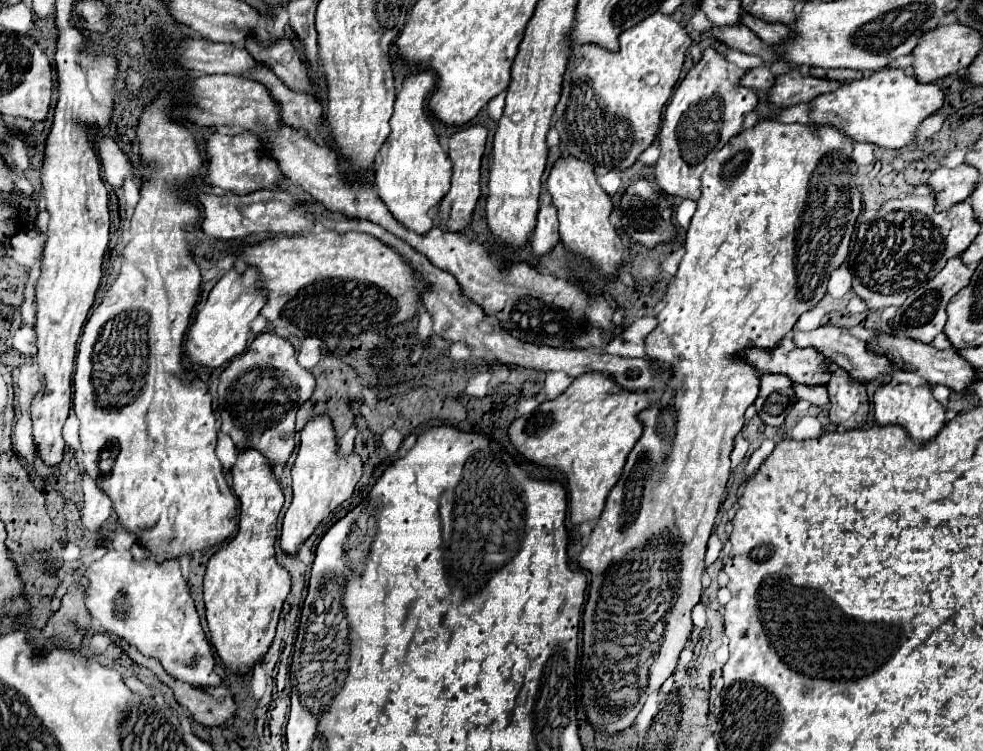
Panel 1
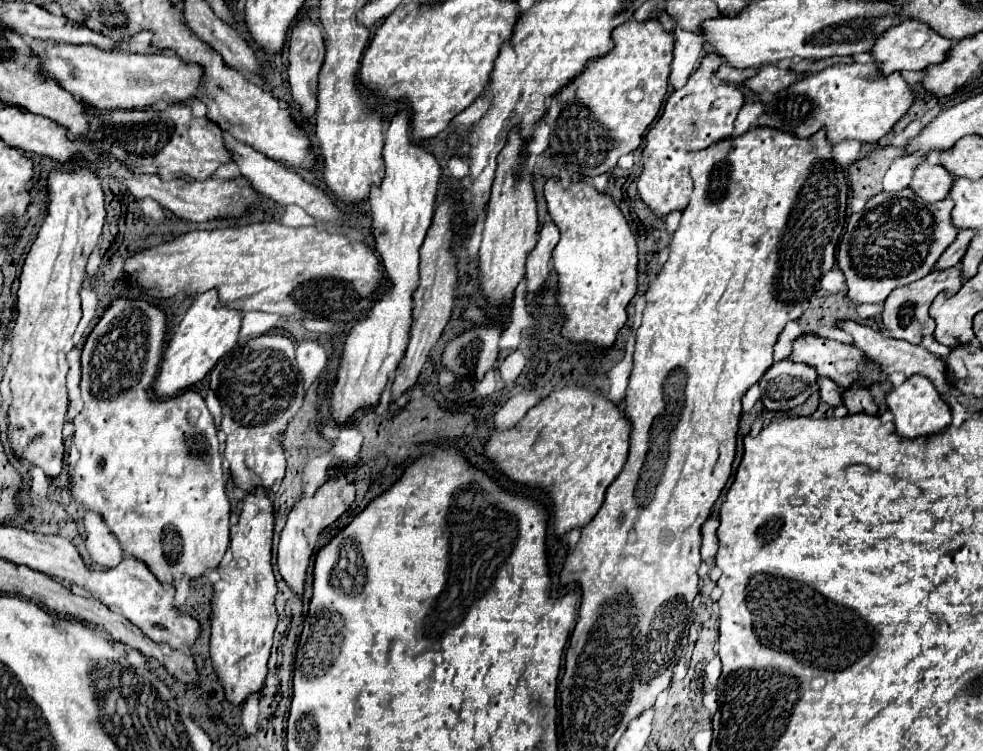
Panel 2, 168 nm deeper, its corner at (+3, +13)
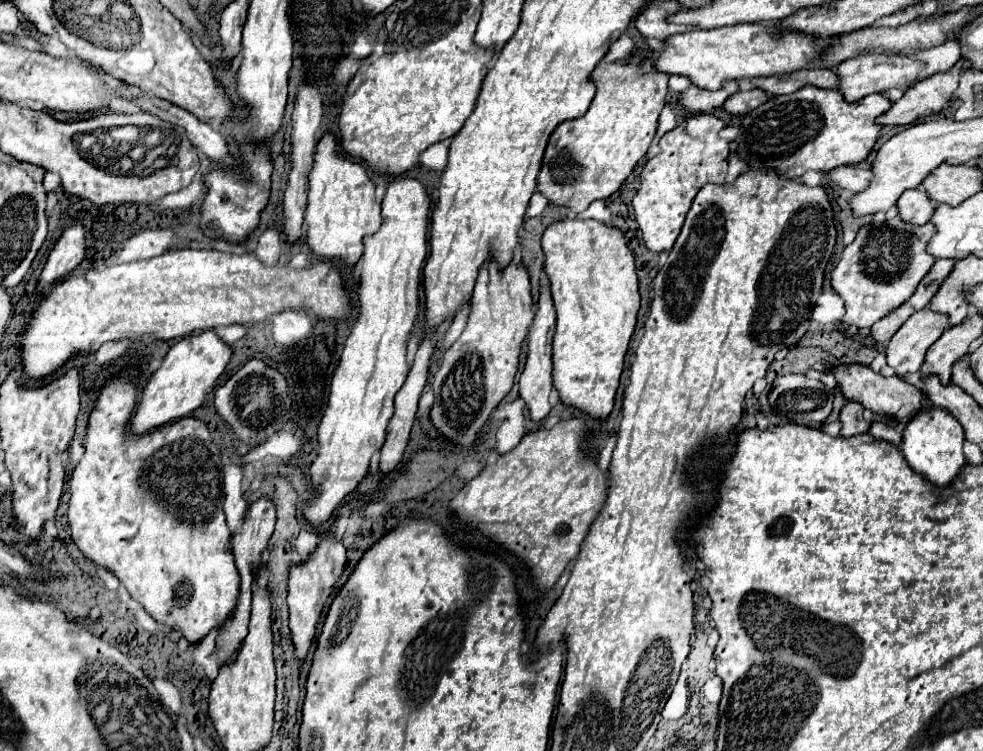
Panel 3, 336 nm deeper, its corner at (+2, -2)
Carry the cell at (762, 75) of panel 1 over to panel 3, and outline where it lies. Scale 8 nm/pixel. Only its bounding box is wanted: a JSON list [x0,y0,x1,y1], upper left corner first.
[679,82,739,114]

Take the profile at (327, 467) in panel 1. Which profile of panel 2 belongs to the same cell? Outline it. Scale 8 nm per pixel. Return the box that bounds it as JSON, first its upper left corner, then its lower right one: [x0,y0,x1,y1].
[278,475,354,595]

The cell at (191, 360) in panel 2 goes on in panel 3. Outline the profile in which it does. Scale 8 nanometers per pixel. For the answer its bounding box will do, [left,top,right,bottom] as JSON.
[129,330,231,436]

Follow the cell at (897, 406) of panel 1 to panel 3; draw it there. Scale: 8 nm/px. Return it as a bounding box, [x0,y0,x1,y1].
[901,408,965,488]

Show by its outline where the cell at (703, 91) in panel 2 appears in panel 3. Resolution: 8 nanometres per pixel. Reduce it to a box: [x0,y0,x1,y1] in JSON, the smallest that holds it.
[633,114,729,252]

